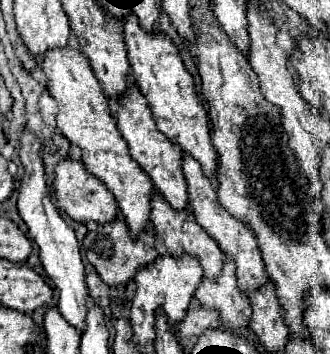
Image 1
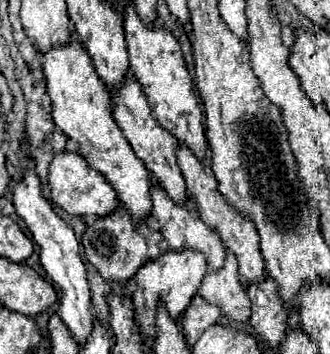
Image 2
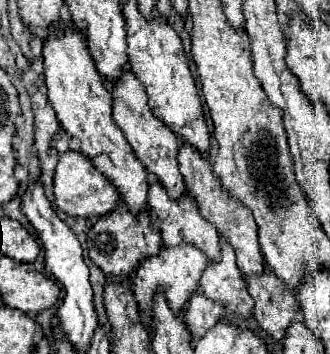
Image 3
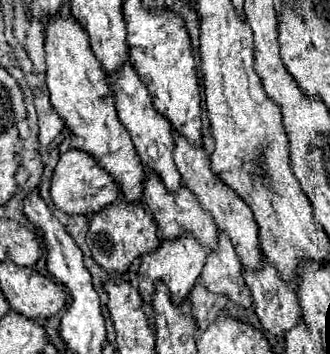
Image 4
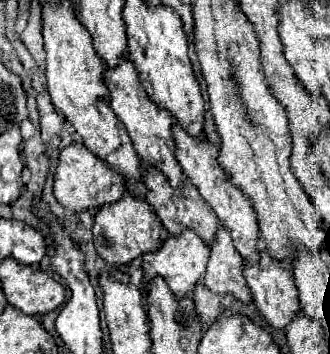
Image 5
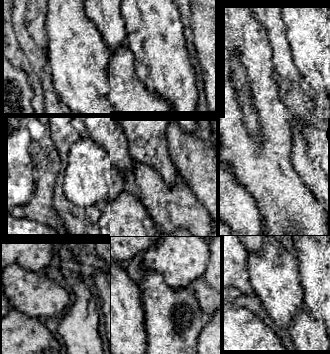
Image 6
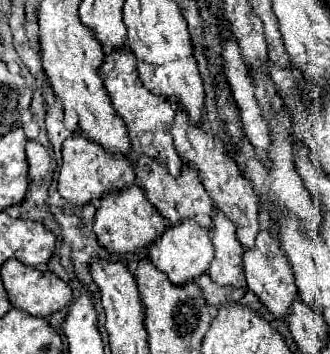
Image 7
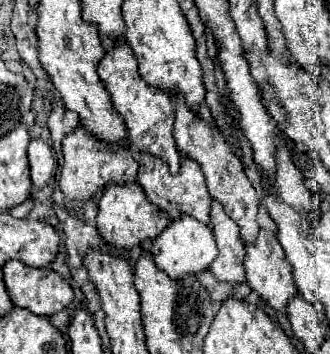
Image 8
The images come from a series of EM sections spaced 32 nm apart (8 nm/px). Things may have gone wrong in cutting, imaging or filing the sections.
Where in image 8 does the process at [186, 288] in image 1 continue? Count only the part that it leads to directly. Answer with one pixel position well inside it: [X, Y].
[186, 247]

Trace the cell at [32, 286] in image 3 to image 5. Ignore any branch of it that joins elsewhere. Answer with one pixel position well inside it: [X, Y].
[29, 289]

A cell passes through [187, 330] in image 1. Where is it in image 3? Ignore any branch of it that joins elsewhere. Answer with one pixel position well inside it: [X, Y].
[203, 314]

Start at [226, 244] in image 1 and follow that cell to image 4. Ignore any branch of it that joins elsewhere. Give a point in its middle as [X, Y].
[232, 215]

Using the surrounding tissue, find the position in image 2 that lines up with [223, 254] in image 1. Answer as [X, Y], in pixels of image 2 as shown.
[226, 255]

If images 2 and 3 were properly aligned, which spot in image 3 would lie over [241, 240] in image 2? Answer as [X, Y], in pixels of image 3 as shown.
[239, 238]

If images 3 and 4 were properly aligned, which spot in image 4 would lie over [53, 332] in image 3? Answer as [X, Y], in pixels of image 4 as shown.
[58, 337]

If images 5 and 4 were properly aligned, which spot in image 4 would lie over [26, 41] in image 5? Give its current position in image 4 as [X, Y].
[27, 41]

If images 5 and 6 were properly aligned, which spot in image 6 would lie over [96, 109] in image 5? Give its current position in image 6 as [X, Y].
[102, 106]

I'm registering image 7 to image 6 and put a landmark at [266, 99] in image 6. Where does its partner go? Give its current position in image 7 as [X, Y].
[261, 93]

